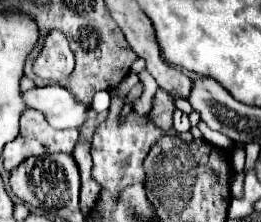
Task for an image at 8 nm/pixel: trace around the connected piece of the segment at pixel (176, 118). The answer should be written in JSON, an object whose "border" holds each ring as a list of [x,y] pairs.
{"border":[[[175,110],[175,114],[173,114],[173,126],[175,126],[177,132],[189,132],[191,124],[189,124],[187,114],[183,114],[181,110]]]}

